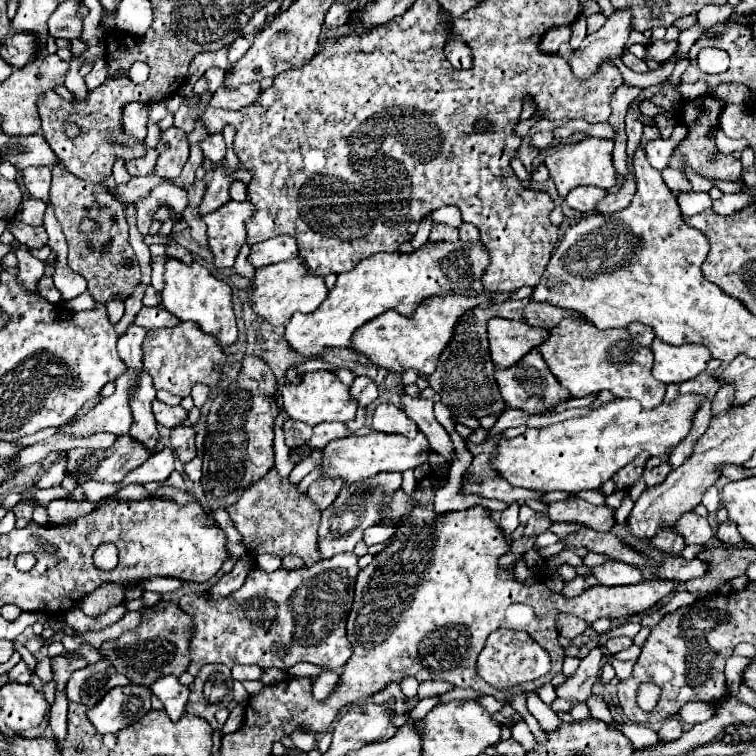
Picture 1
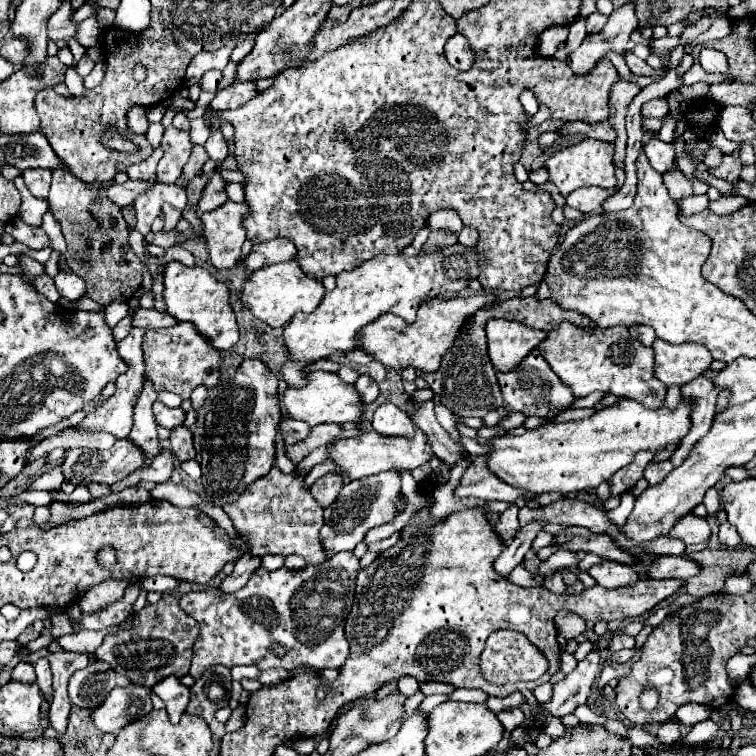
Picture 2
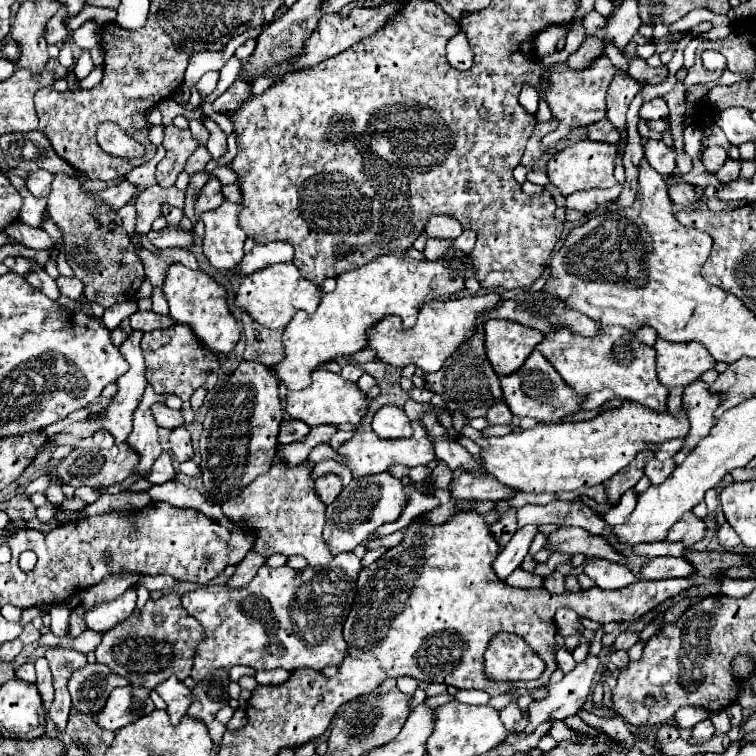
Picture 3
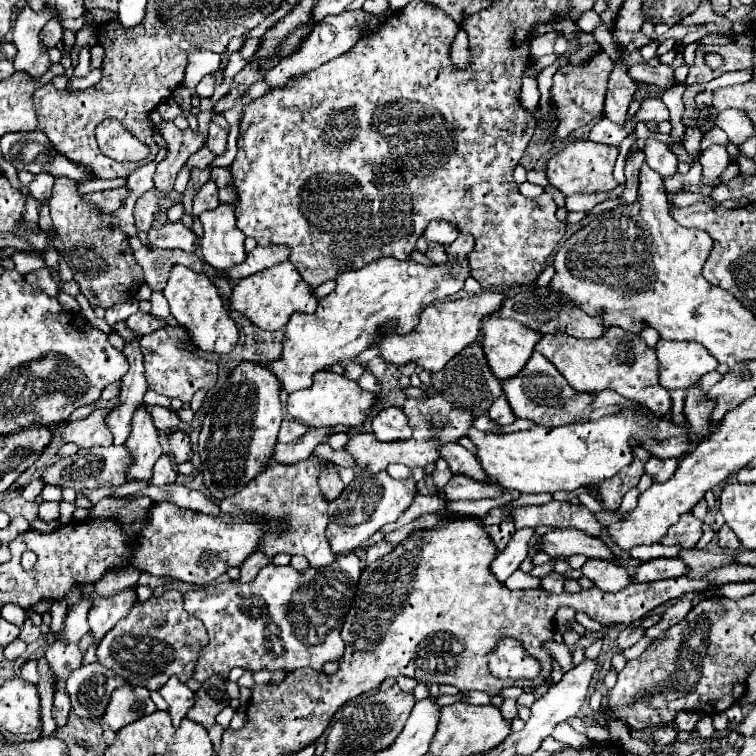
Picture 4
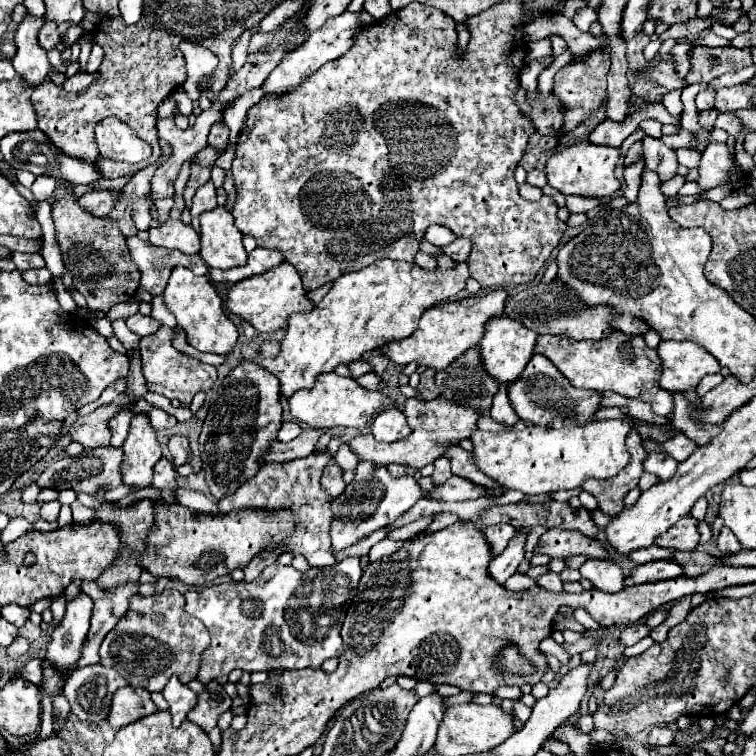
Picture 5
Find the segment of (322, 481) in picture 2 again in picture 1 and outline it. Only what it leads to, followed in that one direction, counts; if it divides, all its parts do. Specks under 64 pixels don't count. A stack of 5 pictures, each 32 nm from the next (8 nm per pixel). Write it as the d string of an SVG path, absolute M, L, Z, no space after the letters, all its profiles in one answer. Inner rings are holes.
M318 478L316 482L312 482L312 486L308 488L308 498L320 508L320 510L326 510L334 498L338 496L340 488L344 486L342 480L336 480L336 478Z

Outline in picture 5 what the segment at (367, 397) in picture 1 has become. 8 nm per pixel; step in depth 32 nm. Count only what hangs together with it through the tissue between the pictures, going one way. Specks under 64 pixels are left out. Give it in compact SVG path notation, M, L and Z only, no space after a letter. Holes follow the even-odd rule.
M368 372L368 374L360 376L356 382L358 382L362 388L366 388L366 390L382 390L382 388L384 388L382 380L380 380L374 372Z

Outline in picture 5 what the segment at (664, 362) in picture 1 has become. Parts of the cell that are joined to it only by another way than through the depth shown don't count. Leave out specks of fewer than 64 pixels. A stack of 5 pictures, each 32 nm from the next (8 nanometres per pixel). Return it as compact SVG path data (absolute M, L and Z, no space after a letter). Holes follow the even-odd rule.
M662 340L656 350L662 360L660 386L668 392L684 392L696 388L702 376L720 372L718 360L694 342Z

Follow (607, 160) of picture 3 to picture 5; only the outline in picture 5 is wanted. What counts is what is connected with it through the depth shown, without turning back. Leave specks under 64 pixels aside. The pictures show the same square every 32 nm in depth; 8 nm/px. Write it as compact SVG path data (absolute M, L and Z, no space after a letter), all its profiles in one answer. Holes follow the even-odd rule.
M578 142L574 146L568 146L560 154L554 154L546 164L546 176L548 184L562 194L582 194L582 196L612 196L620 182L614 176L614 166L620 156L618 148L612 146L600 146L592 142Z

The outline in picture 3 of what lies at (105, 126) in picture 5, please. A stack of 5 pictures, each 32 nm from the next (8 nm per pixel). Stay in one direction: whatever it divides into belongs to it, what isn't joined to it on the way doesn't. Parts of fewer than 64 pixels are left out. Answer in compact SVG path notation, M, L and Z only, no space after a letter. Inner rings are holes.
M100 124L98 128L98 144L102 150L114 156L124 156L124 158L136 158L144 154L144 148L132 140L128 134L124 134L118 124Z

